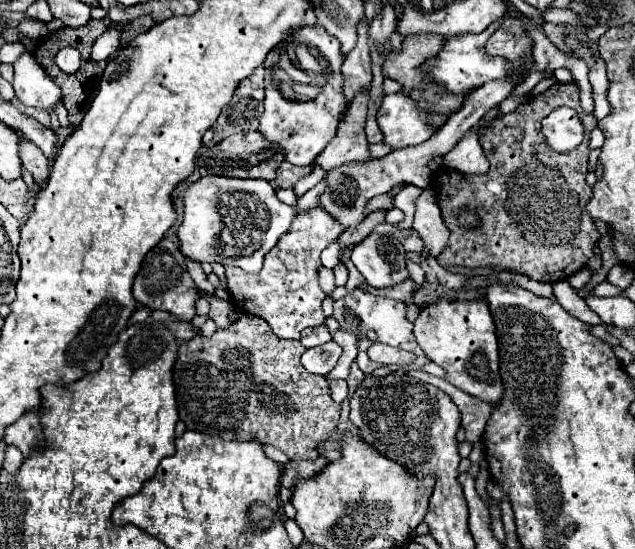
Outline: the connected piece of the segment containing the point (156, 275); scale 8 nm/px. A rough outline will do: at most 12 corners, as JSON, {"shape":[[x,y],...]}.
{"shape":[[164,238],[134,280],[146,308],[194,318],[200,298],[178,246]]}

